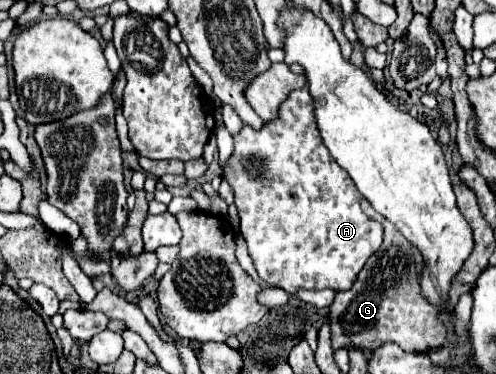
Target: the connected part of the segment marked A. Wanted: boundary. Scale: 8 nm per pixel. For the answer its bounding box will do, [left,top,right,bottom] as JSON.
[224,88,382,294]

